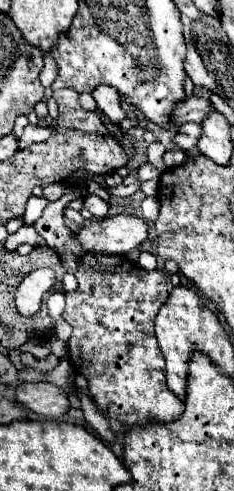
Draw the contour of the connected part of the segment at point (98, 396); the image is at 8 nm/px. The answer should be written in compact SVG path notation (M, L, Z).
M85 254L79 258L79 270L75 272L79 288L65 294L63 320L73 328L69 338L69 360L77 374L83 374L89 382L89 394L97 408L111 420L127 426L141 426L153 422L175 422L183 414L181 400L169 392L165 382L165 360L155 338L155 316L169 296L167 278L161 270L143 270L129 262L125 256Z

